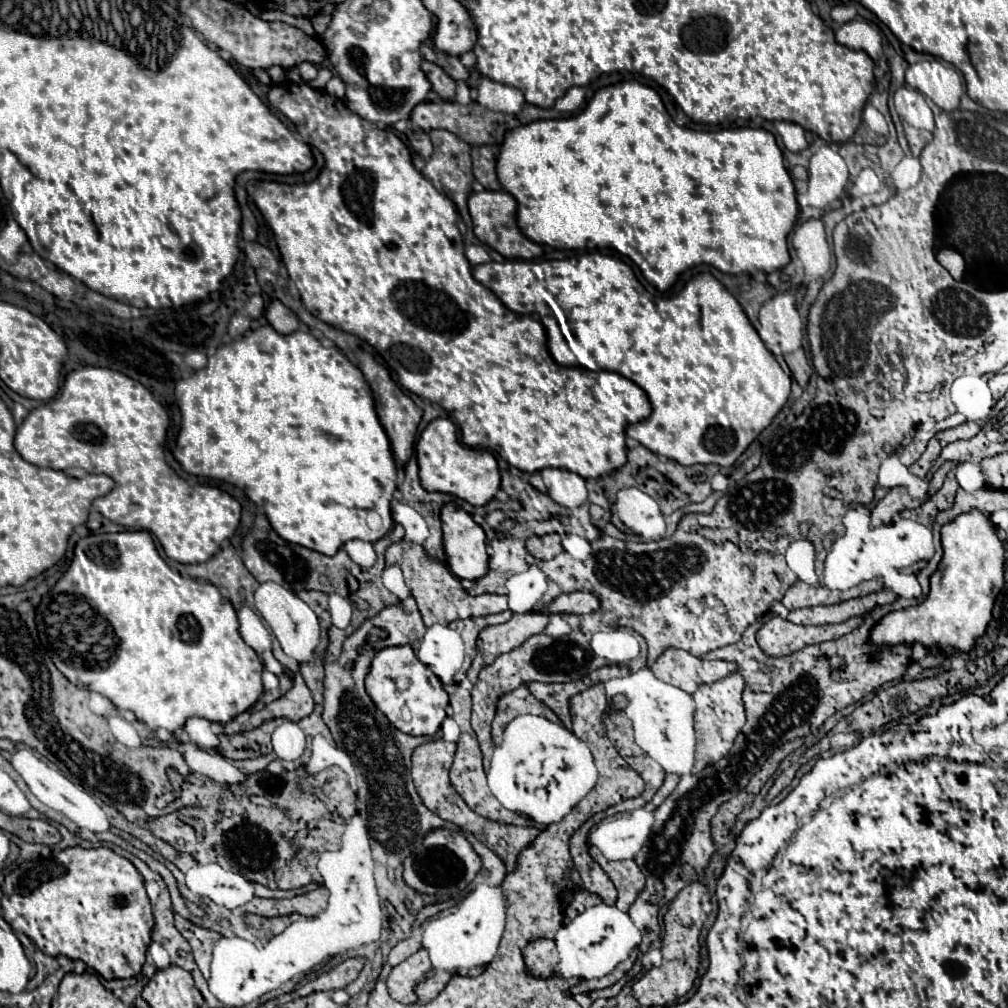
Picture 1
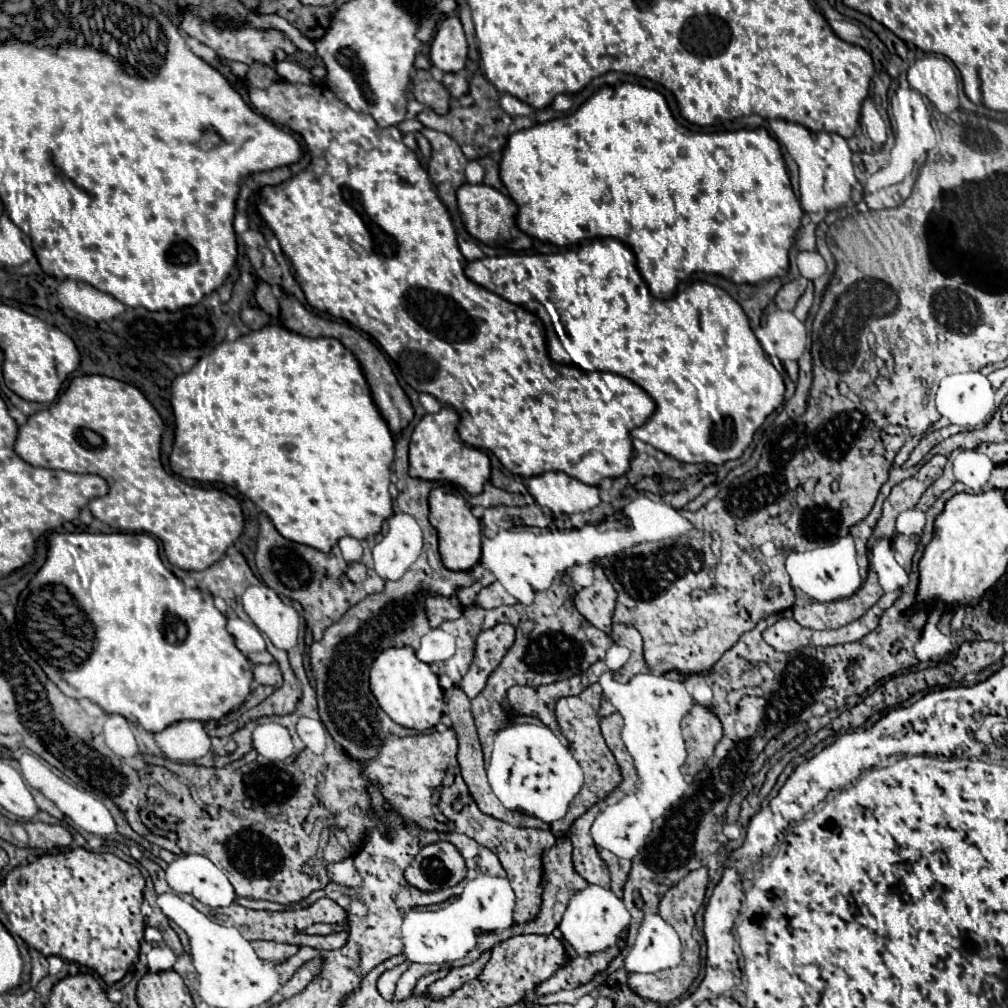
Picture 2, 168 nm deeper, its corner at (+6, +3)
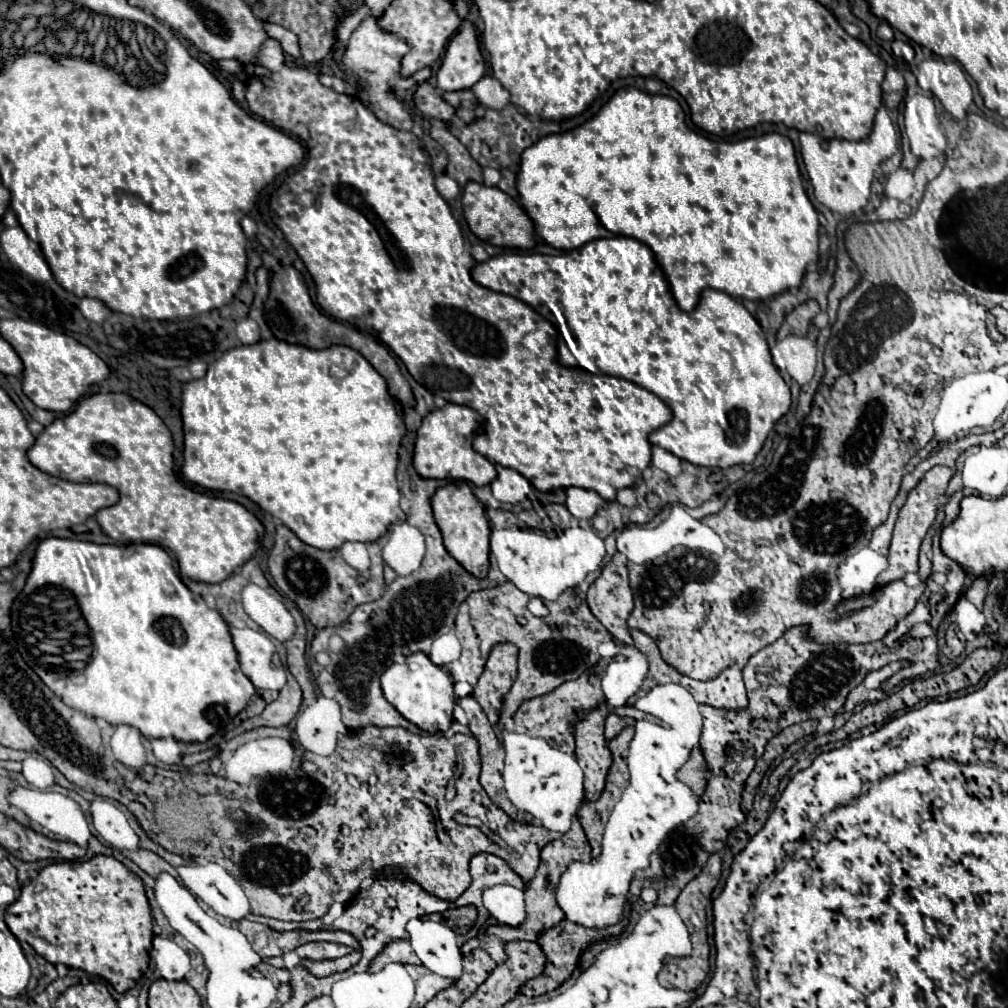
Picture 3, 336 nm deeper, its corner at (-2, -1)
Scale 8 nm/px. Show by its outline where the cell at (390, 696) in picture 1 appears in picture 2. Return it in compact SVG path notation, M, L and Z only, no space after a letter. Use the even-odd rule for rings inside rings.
M410 646L402 648L388 648L384 650L372 664L370 670L370 690L376 696L380 708L398 724L414 730L428 730L434 728L444 710L444 694L438 684L438 676L432 668L418 660Z

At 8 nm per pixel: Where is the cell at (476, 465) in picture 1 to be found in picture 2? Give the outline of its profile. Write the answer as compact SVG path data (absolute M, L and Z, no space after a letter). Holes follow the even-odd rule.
M442 406L440 412L426 414L420 420L420 424L414 428L414 434L410 438L408 474L414 478L424 478L424 480L448 480L462 486L472 496L476 496L482 492L484 484L490 480L490 458L482 450L468 446L462 440L456 440L459 416L460 414L454 408Z

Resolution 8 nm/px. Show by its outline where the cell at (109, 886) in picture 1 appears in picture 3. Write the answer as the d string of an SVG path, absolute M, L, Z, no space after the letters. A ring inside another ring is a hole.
M96 854L84 862L52 862L38 872L26 886L16 902L6 910L6 924L20 942L28 942L42 958L52 964L66 964L80 968L88 974L100 976L114 986L116 992L134 988L138 978L148 968L148 950L152 946L152 914L146 898L144 882L132 874L120 860Z

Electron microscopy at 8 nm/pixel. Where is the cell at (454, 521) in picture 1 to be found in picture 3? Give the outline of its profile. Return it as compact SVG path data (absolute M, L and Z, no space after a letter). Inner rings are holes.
M448 482L446 486L438 488L432 496L432 510L436 524L442 532L444 546L450 556L464 566L472 576L484 578L488 574L488 552L490 552L490 524L484 514L484 506L476 500L470 486L466 482Z

